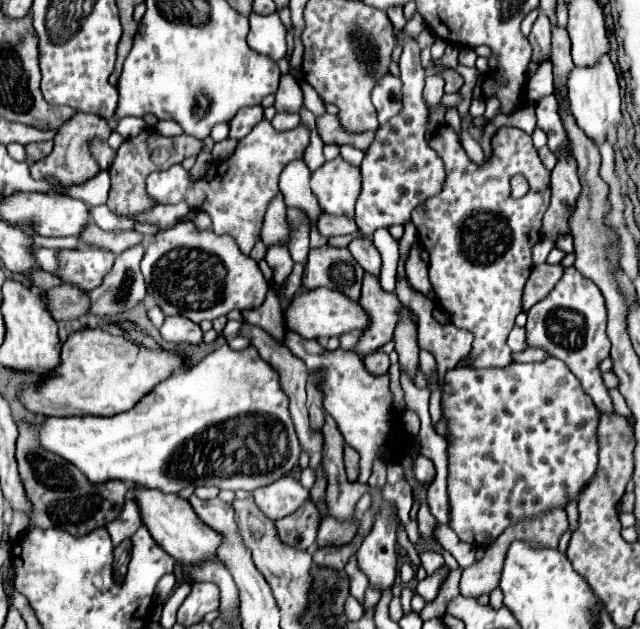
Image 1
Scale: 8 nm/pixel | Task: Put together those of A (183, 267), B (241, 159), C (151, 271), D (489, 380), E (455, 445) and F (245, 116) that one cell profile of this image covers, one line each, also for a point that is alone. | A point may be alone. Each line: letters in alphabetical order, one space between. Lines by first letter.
A C
B
D E
F

